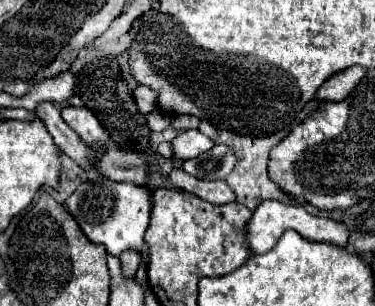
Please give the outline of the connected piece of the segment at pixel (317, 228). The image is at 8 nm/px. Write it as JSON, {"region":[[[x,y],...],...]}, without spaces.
{"region":[[[267,200],[253,212],[253,218],[247,224],[249,246],[253,248],[255,254],[265,254],[267,250],[271,250],[277,244],[281,234],[289,228],[297,230],[305,240],[311,240],[311,242],[325,242],[327,240],[327,242],[341,244],[341,246],[347,246],[347,242],[349,242],[349,230],[343,222],[321,218],[321,216],[311,216],[309,212],[305,212],[303,206],[291,206],[291,204],[283,204],[277,200]]]}

